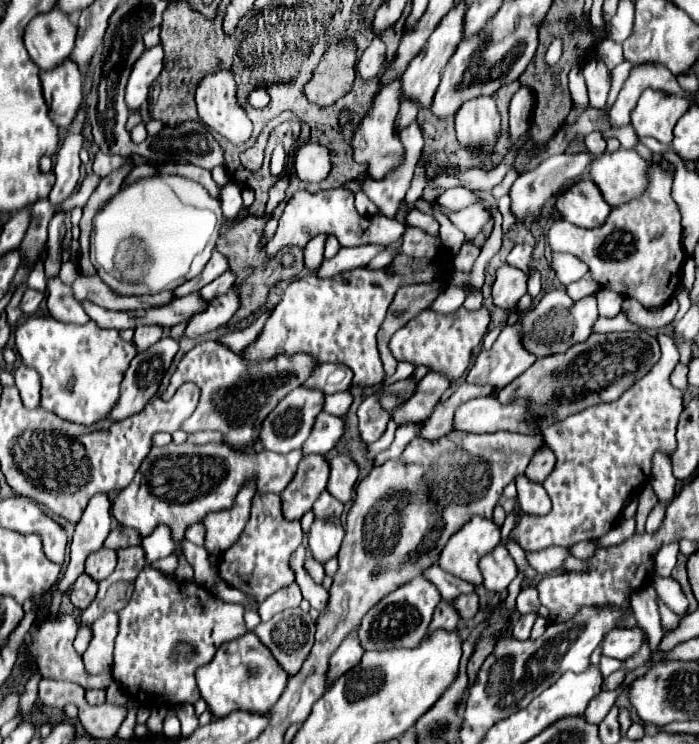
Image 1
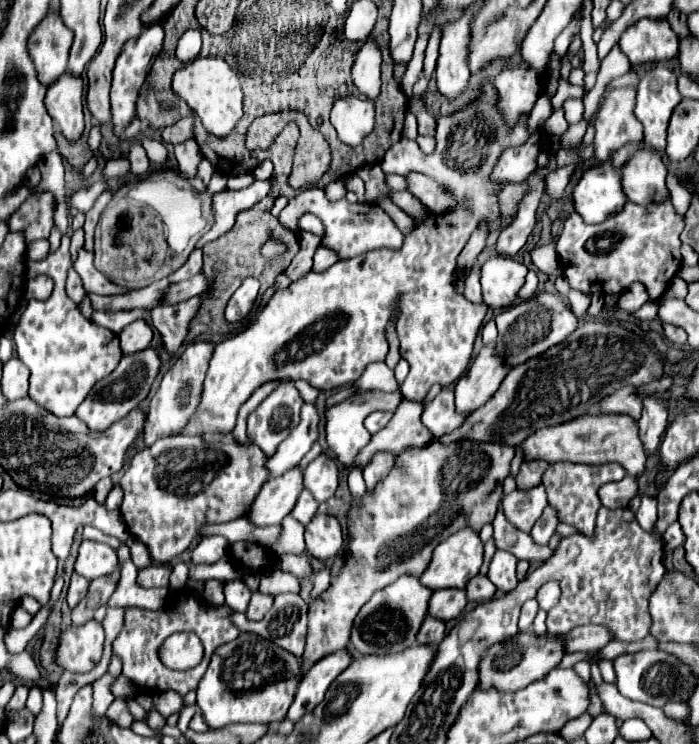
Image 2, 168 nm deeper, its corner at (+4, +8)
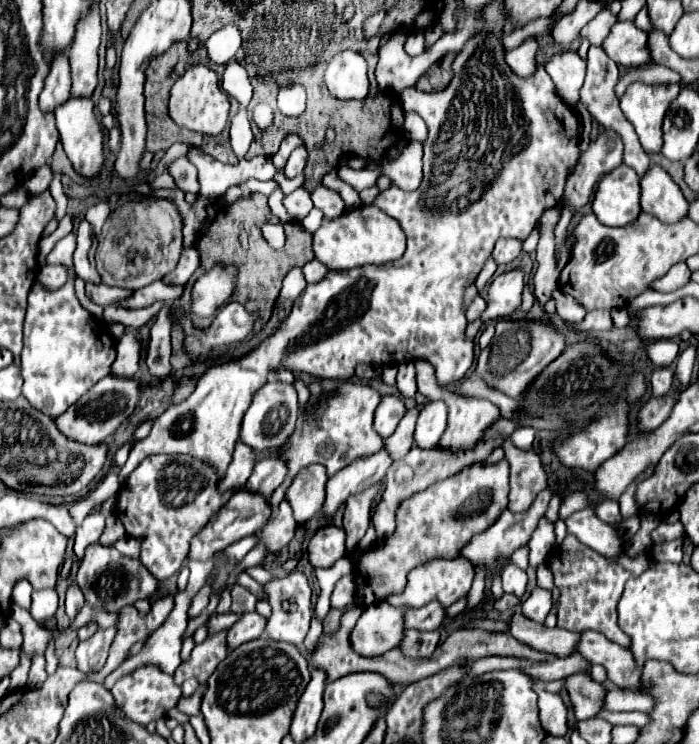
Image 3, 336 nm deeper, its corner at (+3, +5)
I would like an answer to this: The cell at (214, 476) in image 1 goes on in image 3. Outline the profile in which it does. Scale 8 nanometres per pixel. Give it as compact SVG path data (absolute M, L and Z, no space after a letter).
M149 455L127 477L125 485L117 493L117 511L119 511L117 517L123 523L125 531L141 543L141 563L159 581L171 577L181 569L189 553L189 541L207 525L211 515L215 515L231 497L231 493L221 495L217 485L219 485L217 473L199 459L193 459L189 455Z

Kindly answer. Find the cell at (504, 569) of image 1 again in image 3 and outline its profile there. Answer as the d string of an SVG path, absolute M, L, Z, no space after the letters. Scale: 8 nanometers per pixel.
M507 563L505 569L503 569L503 573L501 573L501 579L503 579L503 591L505 593L517 595L517 597L521 597L525 593L527 573L523 569L519 569L517 565Z

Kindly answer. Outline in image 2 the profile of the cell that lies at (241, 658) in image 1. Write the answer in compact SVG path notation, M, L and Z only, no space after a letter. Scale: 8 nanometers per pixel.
M242 632L230 644L222 644L214 650L210 666L196 690L196 704L210 728L236 722L272 724L286 718L300 680L302 670L298 658L258 634Z

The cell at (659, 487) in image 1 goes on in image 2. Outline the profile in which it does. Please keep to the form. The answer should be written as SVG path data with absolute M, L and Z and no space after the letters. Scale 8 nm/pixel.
M646 398L644 400L644 412L642 418L638 422L640 428L640 440L644 446L646 456L654 456L658 454L662 436L666 432L668 426L668 410L662 402L654 400L654 398Z

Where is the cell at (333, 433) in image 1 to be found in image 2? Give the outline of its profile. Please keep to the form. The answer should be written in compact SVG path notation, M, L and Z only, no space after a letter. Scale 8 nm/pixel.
M304 404L302 406L302 414L300 414L300 424L290 432L290 436L278 446L276 454L270 456L268 460L268 470L270 476L282 476L284 472L288 472L292 466L296 466L306 452L318 442L318 424L320 424L320 416L316 412L314 404Z

